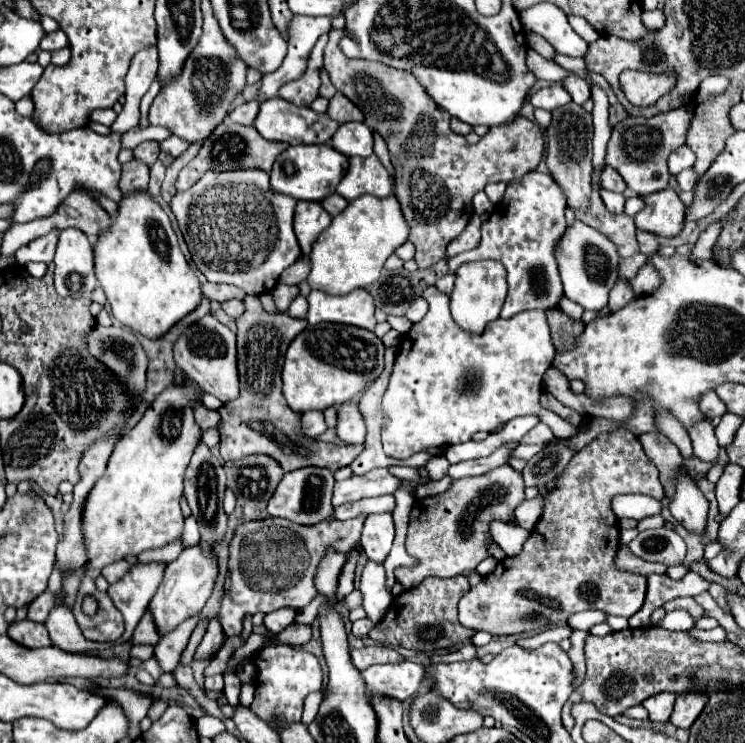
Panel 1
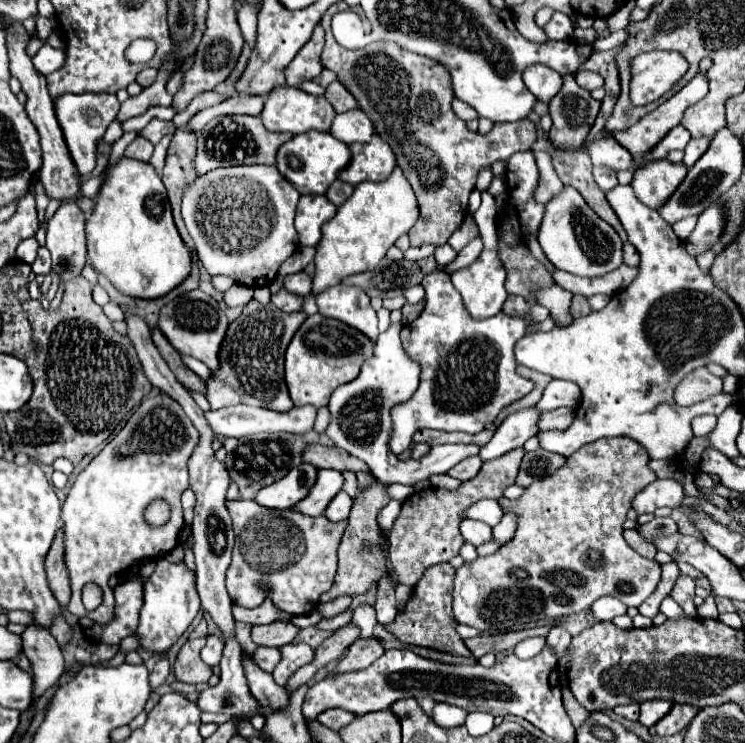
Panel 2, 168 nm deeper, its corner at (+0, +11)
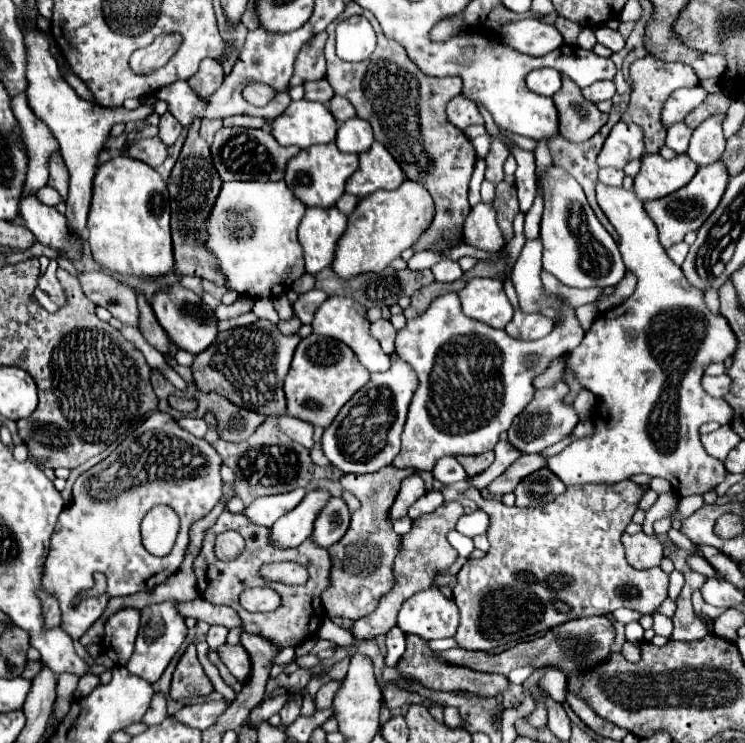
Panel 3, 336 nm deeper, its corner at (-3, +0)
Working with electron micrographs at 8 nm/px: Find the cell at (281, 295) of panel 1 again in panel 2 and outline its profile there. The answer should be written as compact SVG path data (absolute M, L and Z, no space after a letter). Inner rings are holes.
M297 272L285 278L285 290L293 294L303 294L307 296L311 292L311 278L305 272Z

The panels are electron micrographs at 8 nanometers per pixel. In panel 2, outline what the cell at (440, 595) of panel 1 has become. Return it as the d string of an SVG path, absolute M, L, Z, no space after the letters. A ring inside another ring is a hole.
M447 562L431 566L423 574L423 578L419 580L419 584L415 586L413 598L407 602L405 612L397 614L395 622L389 624L389 626L385 626L387 632L391 632L403 644L423 646L423 648L433 648L433 650L455 654L455 656L473 658L471 652L467 650L467 646L463 644L463 640L459 638L459 634L455 632L457 622L455 622L453 610L451 610L454 576L455 568L451 564L447 564Z

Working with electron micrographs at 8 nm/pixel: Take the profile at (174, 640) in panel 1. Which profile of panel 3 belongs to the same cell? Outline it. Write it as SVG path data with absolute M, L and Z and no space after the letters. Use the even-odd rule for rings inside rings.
M156 691L154 697L152 697L152 703L150 703L150 707L148 707L148 711L146 711L146 715L144 715L142 721L144 721L146 725L156 725L156 723L160 723L166 715L168 715L168 713L166 713L166 697L164 697L162 691Z

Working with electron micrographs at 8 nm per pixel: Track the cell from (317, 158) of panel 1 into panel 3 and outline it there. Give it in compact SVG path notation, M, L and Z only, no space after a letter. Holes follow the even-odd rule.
M336 143L330 145L314 145L308 149L302 149L294 159L286 163L286 185L302 199L306 207L334 207L334 203L344 193L344 185L350 179L350 175L358 169L358 155L342 153Z

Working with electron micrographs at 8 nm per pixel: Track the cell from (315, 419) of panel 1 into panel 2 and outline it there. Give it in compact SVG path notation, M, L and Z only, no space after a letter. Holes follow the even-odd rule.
M227 406L221 410L209 410L205 412L207 424L211 430L219 436L247 436L253 432L291 432L291 434L305 434L313 428L317 408L311 406L293 406L289 412L275 412L265 408L251 408L251 406Z

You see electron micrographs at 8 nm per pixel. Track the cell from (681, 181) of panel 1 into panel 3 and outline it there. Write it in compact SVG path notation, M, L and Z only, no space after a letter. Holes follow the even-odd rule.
M724 115L710 117L692 133L688 157L696 165L710 165L722 157L726 146L726 139L722 135L722 119Z

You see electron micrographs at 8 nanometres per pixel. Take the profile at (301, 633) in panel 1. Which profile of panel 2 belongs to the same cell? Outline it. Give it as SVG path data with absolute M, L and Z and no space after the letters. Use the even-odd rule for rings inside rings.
M275 622L265 626L253 626L251 638L257 646L281 646L293 642L299 630L291 622Z

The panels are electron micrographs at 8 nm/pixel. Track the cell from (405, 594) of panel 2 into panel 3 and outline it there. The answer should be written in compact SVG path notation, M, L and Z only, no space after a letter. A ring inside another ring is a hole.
M426 589L404 601L398 613L398 627L422 639L454 637L458 627L458 607L438 589Z

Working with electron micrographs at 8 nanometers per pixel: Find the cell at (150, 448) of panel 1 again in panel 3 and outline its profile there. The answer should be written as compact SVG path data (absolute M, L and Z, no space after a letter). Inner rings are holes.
M164 411L152 413L136 431L132 431L118 447L112 451L104 461L94 465L90 471L82 473L74 483L74 499L72 505L68 505L56 523L56 529L52 533L52 545L50 553L44 565L44 577L42 577L42 595L44 595L44 581L46 581L46 595L54 595L60 601L62 607L62 629L68 631L72 639L80 639L86 629L100 619L100 615L106 609L106 603L114 595L130 595L138 591L150 591L162 581L166 581L170 575L176 573L180 567L186 547L188 547L188 529L194 521L208 515L210 509L218 503L222 495L222 479L220 479L220 455L214 451L210 443L204 439L194 437L186 429L182 429L172 415ZM166 503L170 505L178 517L180 517L180 533L172 547L172 553L166 557L154 557L146 553L142 541L140 541L140 521L144 513L148 513L150 507ZM100 571L108 579L108 589L100 597L92 597L86 601L74 603L78 591L90 589L94 579L92 573Z

